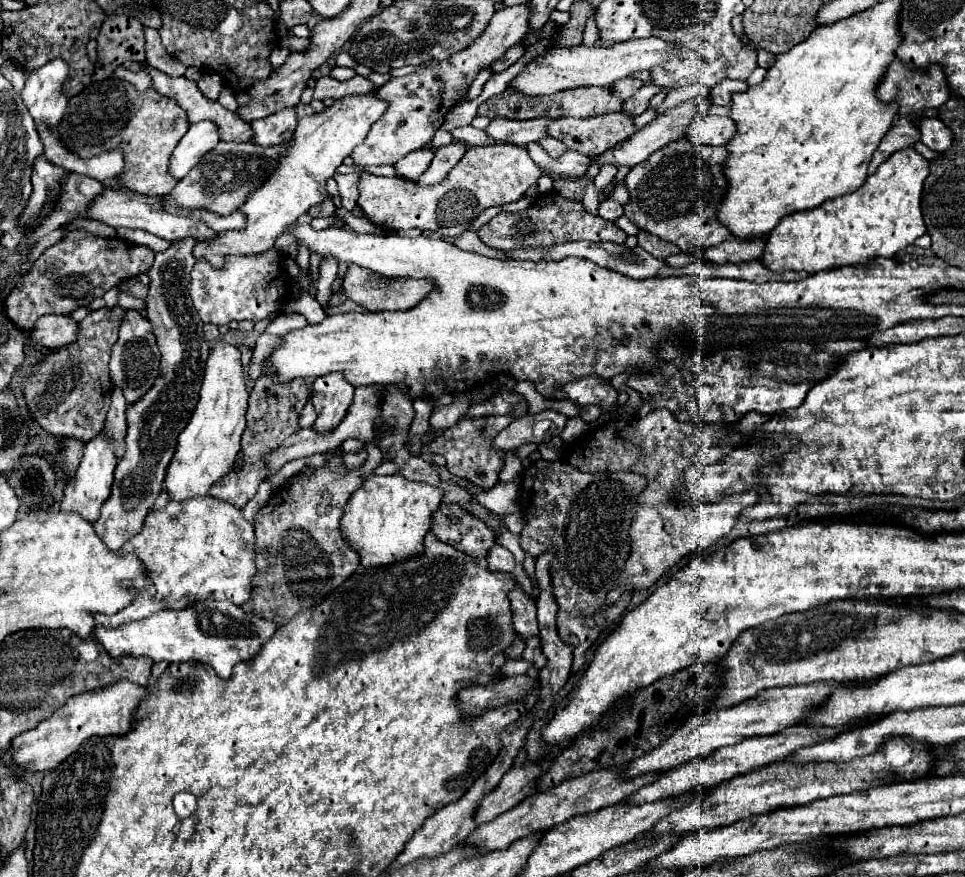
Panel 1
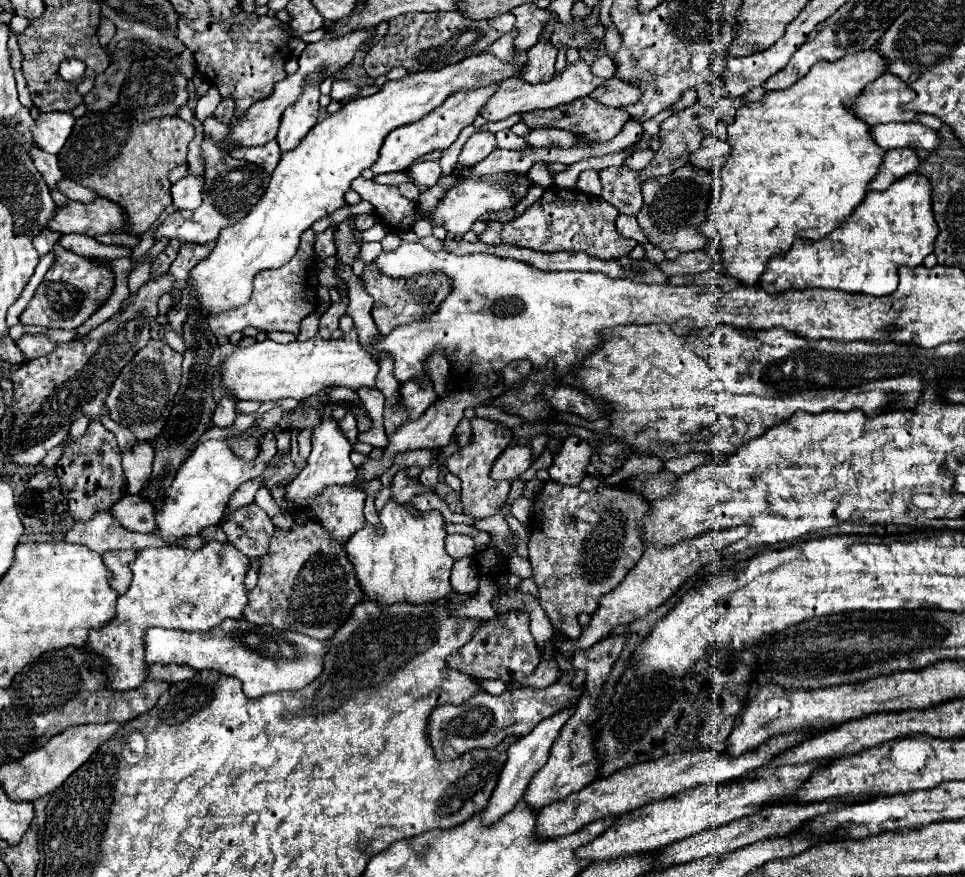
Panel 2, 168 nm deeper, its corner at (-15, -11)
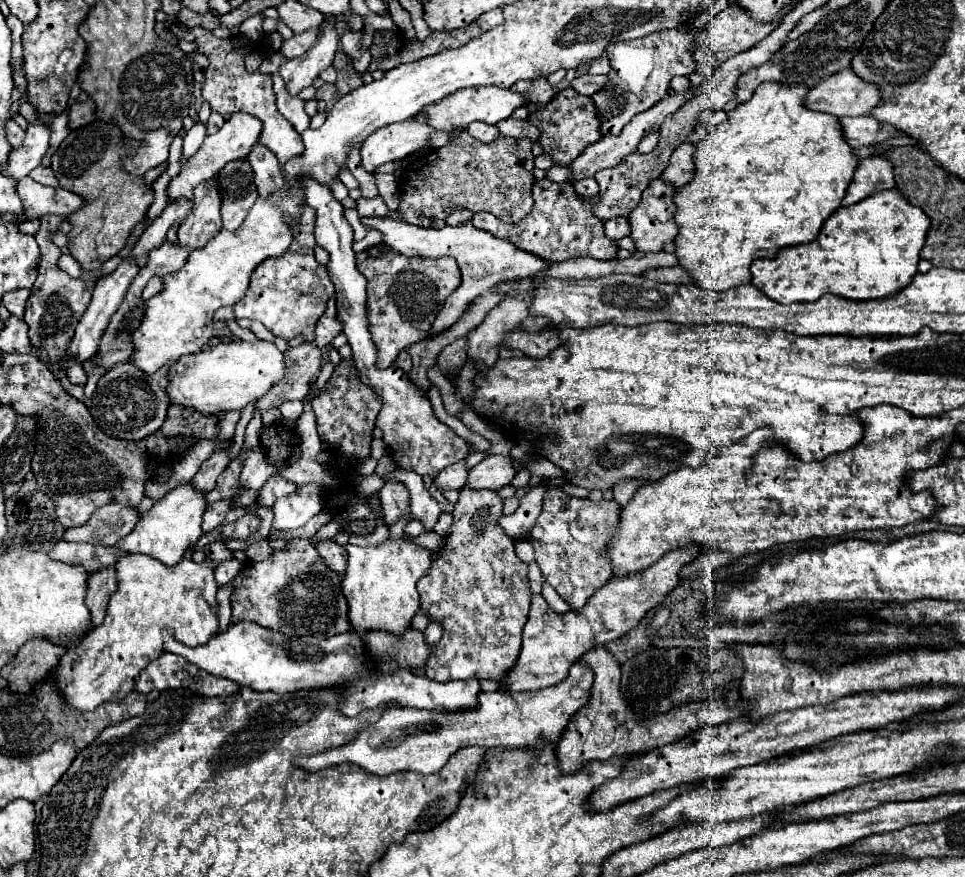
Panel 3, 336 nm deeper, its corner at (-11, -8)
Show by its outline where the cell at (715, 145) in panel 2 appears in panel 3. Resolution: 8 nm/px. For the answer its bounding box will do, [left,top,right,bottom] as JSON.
[662,143,694,189]

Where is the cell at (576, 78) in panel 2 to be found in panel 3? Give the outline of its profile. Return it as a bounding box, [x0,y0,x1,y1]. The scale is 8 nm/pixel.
[420,85,526,131]

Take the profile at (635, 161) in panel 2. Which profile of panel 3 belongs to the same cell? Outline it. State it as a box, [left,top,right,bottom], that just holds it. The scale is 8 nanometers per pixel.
[638,131,658,153]

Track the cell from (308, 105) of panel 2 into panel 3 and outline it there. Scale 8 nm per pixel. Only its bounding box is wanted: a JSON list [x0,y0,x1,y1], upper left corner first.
[278,15,338,97]

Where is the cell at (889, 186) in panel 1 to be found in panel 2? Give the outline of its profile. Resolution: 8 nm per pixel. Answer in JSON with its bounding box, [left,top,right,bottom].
[760,172,938,296]

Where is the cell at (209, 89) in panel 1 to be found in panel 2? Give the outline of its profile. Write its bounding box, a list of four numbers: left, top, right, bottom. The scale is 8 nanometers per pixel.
[214,97,234,124]

